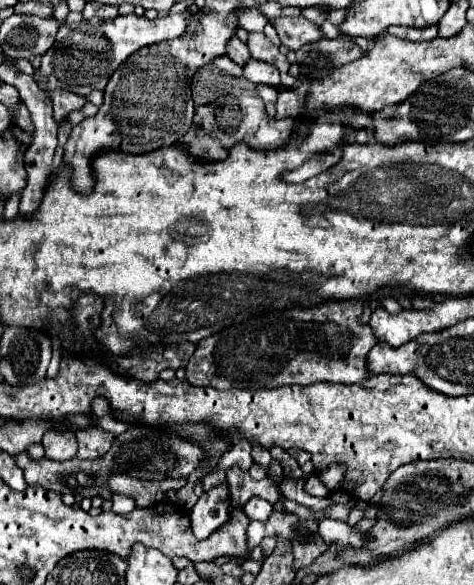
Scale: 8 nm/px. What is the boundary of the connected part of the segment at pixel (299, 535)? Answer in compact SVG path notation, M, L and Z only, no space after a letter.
M272 511L272 515L266 521L250 521L248 533L246 533L248 535L248 551L252 551L256 545L260 545L260 541L266 535L276 535L276 533L294 543L294 569L300 569L300 567L310 565L320 553L324 553L328 549L328 545L318 535L318 519L300 521L294 513L278 513L278 511Z

